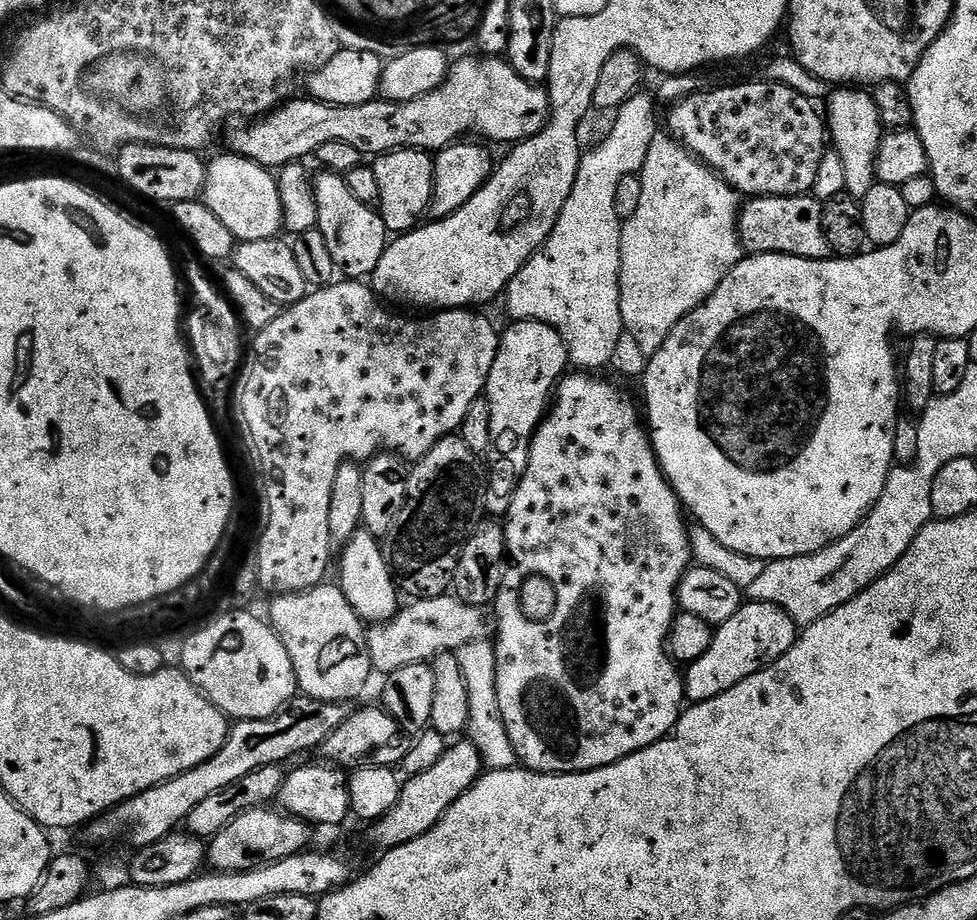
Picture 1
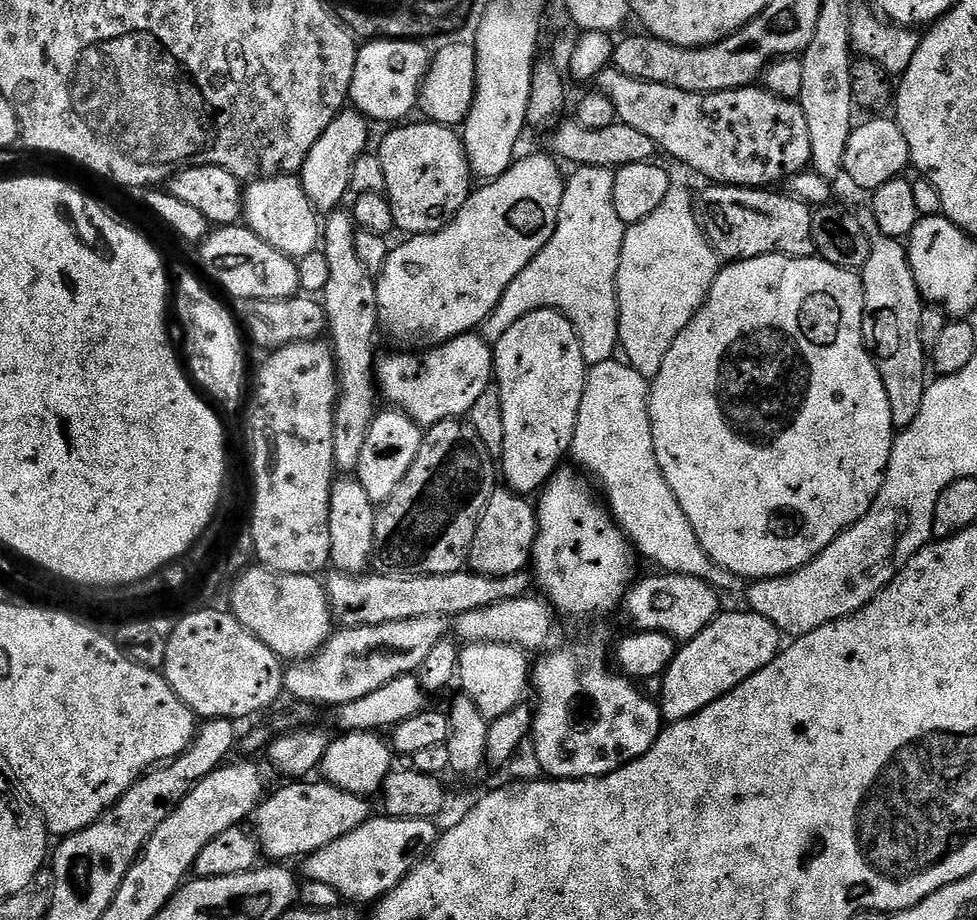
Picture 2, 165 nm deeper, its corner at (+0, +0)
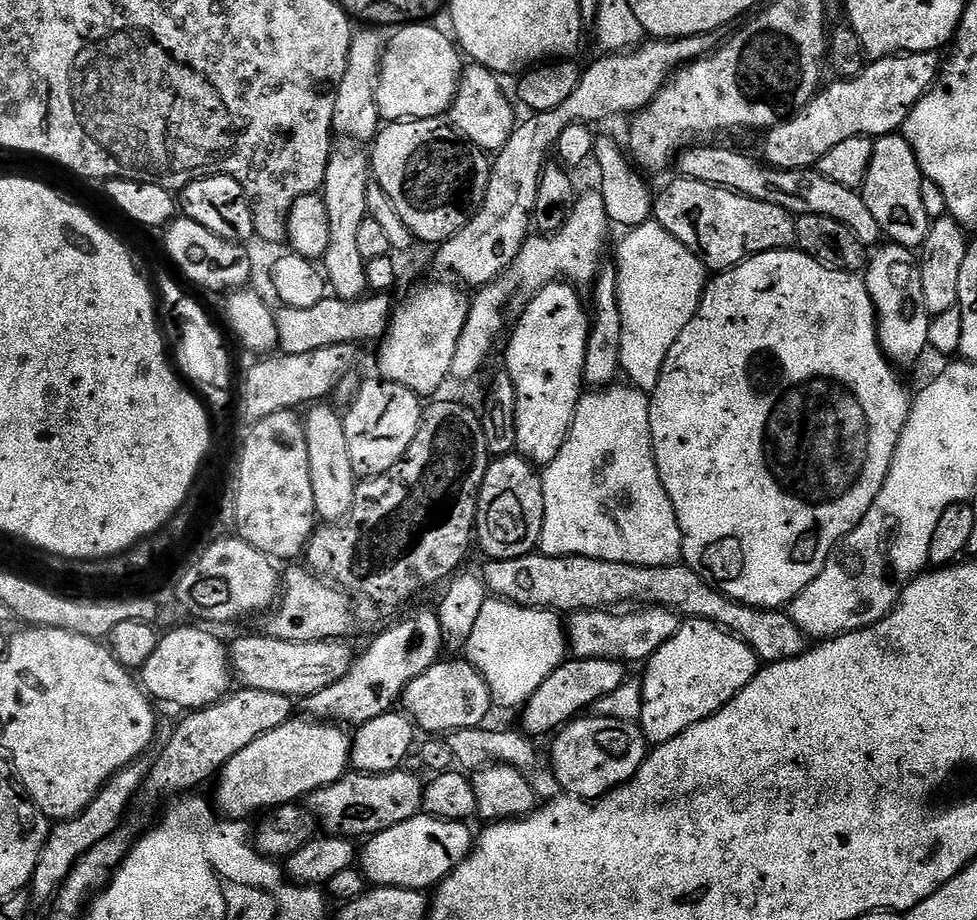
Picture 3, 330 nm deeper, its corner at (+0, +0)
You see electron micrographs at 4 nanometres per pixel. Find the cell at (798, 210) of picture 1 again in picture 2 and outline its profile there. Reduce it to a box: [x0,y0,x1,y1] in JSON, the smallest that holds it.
[694,186,815,262]

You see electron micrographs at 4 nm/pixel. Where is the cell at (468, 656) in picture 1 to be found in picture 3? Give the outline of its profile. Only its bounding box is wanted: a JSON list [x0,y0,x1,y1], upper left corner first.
[463,598,566,710]

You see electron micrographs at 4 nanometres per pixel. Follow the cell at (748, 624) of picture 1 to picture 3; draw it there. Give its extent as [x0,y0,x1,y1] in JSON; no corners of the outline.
[638,618,762,746]

